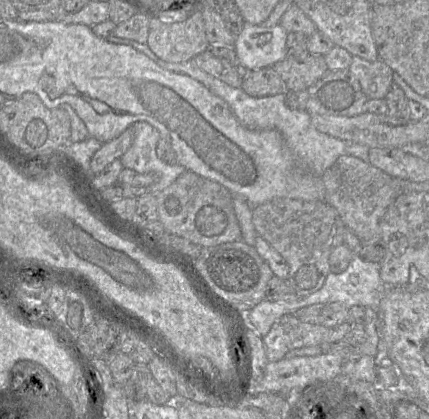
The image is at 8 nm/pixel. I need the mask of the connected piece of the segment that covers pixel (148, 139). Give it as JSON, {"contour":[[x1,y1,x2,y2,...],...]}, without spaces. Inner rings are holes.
{"contour":[[146,121,133,124,133,142,120,157,124,168,138,173,156,173,157,181,150,185,155,194,171,185,186,169,179,165,170,165,157,156,156,147,160,139,159,131]]}

